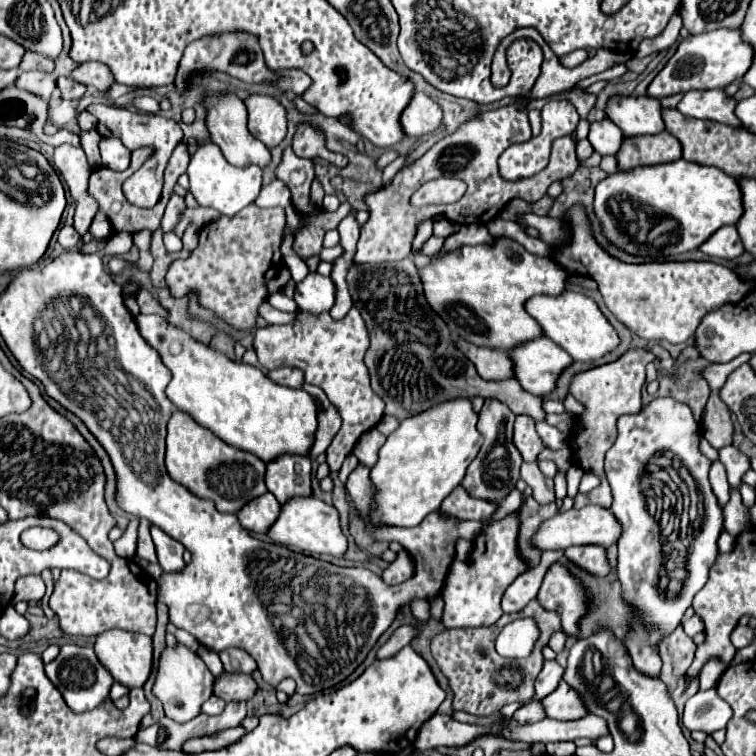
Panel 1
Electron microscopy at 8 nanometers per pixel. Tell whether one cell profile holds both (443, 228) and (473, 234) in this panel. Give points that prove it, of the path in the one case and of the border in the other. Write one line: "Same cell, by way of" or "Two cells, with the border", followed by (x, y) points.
Two cells, with the border (446, 239), (447, 237), (453, 235), (453, 233), (457, 233), (457, 231), (459, 231), (459, 229), (461, 229), (462, 226)

